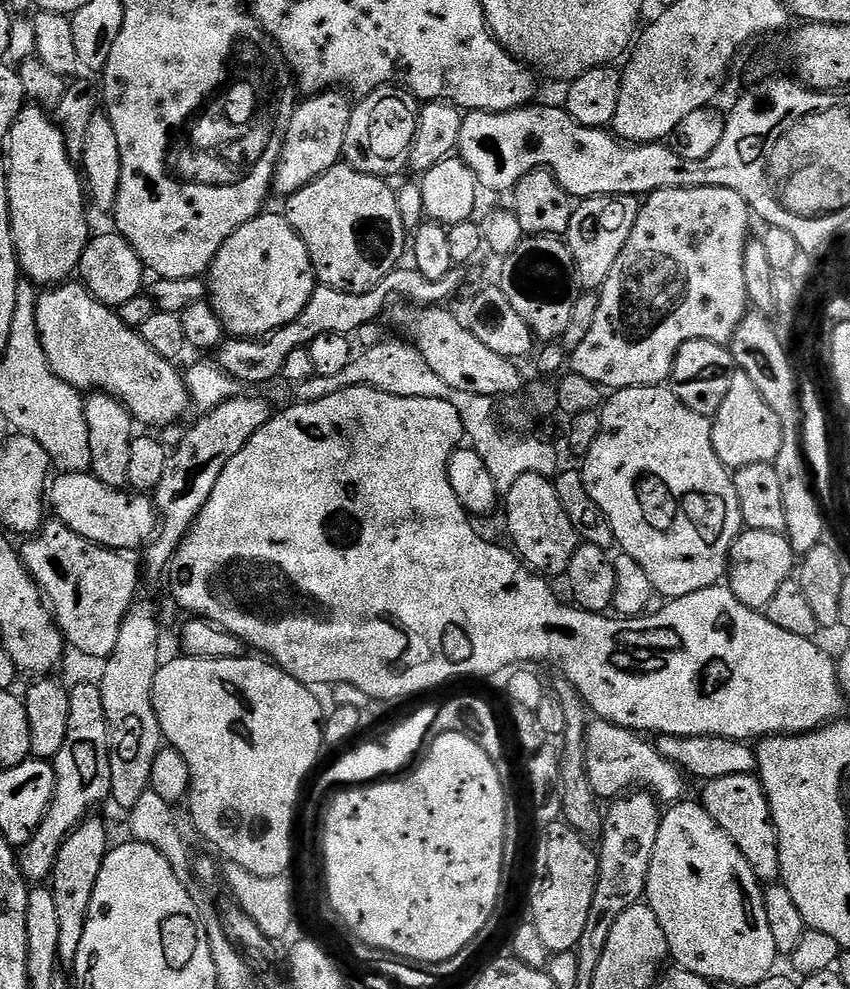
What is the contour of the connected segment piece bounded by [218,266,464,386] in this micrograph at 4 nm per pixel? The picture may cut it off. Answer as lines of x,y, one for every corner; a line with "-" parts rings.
397,267
395,272
388,275
374,290
366,294
346,294
342,290
334,290
323,286
317,287
310,302
306,302
306,310
298,314
294,322
282,326
269,336
260,338
228,338
218,349
218,363
226,374
235,378
237,385
268,384
272,379
280,376
286,357
294,350
308,347
309,342
318,338
318,334
342,334
348,336
359,330
363,324
376,320
384,312
388,299
396,295
400,302
407,302
412,306
440,306
460,288
463,282
463,271
453,270
446,274
446,278
428,280
415,267

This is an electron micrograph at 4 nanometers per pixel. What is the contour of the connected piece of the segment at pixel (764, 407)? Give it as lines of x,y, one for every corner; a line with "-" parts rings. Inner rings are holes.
736,371
732,375
730,391
718,406
718,414
711,417
712,441
714,454
729,470
755,464
771,464
778,458
778,450
782,450
782,422
774,410
770,410
770,402
758,394
758,386
750,382
750,374

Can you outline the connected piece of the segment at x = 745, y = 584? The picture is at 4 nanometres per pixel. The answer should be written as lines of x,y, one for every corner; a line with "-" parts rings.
753,528
741,531
741,534
732,544
728,552
726,565
726,586
742,602
742,606
753,610
767,609
770,598
778,591
782,582
793,579
798,568
798,554
790,546
787,535
783,532
770,530
754,530

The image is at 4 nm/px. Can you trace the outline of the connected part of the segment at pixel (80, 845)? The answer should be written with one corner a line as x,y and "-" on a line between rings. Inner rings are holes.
83,820
62,842
58,858
52,867
50,887
54,894
54,906
58,913
59,963
75,965
78,946
82,946
82,934
86,934
86,918
90,914
90,898
94,898
94,885
102,870
102,862
108,856
110,841
108,828
100,820

